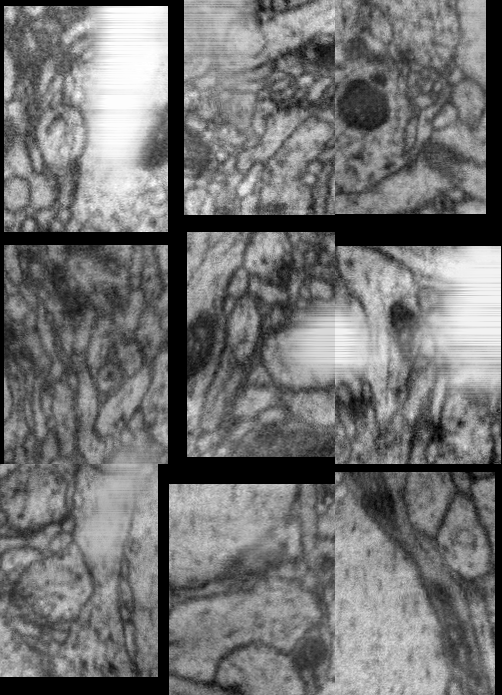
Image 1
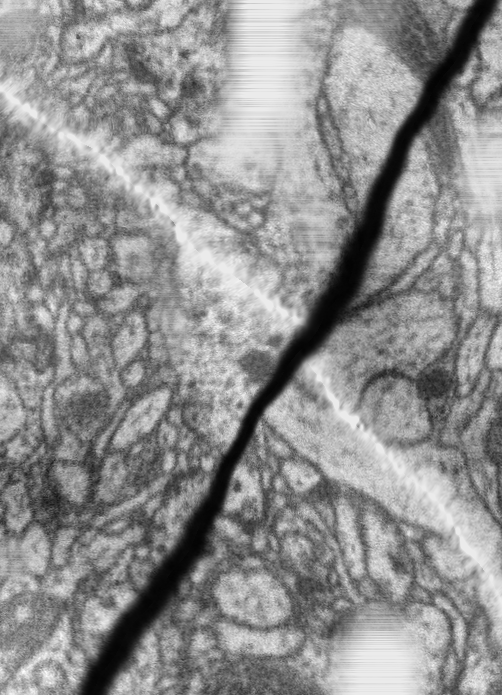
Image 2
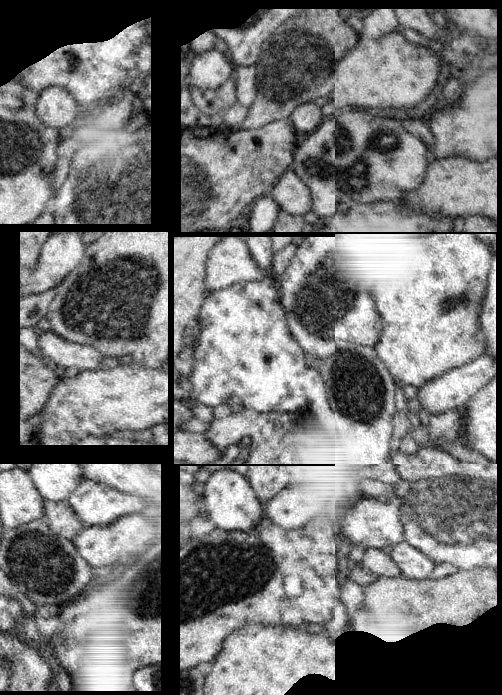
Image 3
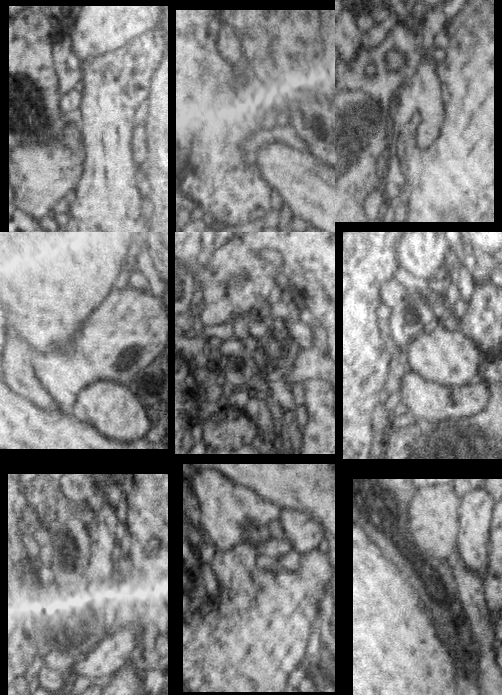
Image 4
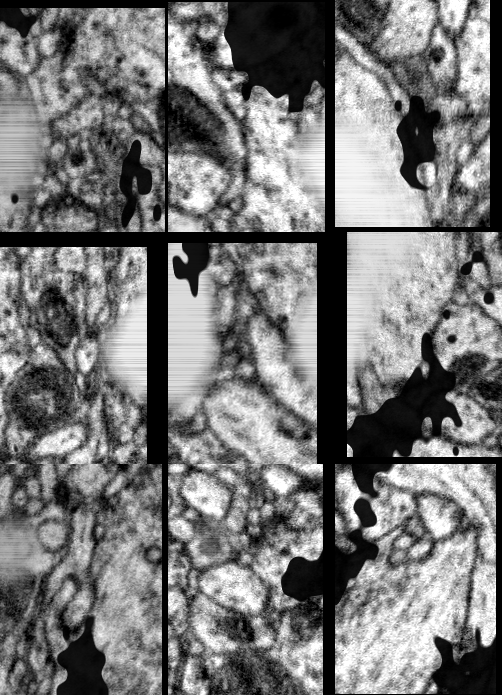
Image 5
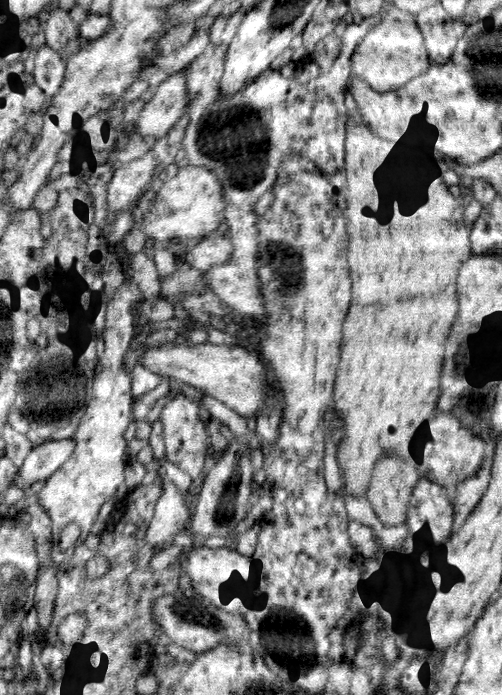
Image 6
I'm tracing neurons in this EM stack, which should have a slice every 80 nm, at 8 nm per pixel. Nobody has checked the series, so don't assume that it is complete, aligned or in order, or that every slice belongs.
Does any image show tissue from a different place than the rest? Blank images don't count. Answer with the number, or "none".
3

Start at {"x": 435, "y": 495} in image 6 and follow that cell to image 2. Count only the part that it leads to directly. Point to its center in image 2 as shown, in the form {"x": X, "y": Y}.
{"x": 450, "y": 563}

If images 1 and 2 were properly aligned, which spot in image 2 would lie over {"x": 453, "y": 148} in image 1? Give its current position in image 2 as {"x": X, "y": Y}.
{"x": 295, "y": 393}

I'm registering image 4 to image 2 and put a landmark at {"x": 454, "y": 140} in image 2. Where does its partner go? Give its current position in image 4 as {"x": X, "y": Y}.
{"x": 473, "y": 643}

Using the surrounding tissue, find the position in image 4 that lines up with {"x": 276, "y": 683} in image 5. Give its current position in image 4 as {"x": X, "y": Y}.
{"x": 484, "y": 446}

